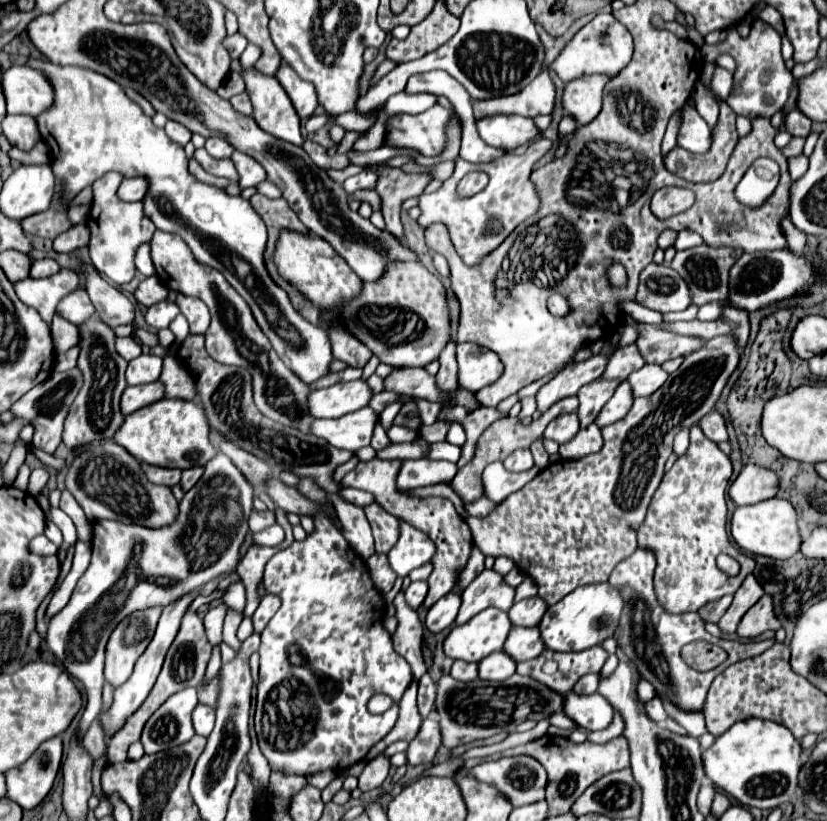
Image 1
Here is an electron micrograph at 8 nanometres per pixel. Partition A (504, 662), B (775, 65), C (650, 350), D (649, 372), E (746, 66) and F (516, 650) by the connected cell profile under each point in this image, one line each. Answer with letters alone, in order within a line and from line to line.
A
B E
C
D
F

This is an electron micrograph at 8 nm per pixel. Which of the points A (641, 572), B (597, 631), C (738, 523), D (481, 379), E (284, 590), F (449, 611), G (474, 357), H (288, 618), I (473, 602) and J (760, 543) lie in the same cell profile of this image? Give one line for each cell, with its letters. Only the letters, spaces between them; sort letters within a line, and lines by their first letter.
A
B
C J
D G
E H
F
I

